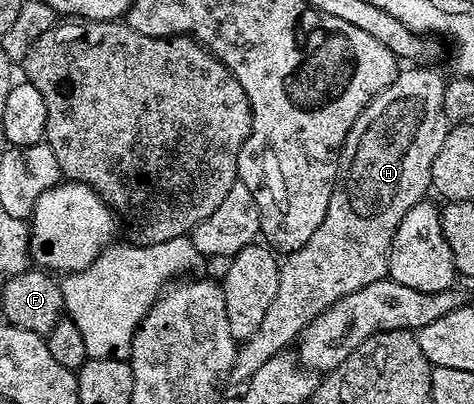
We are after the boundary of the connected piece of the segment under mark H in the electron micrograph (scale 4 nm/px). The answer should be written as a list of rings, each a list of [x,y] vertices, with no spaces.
[[[415,65],[412,71],[407,69],[400,70],[399,76],[395,78],[395,82],[390,83],[387,88],[372,99],[371,103],[357,117],[357,121],[353,121],[353,129],[349,129],[349,133],[345,137],[345,145],[343,152],[339,154],[339,178],[335,181],[335,188],[329,197],[329,209],[325,209],[325,221],[321,221],[321,225],[317,225],[317,233],[313,233],[313,237],[309,237],[309,241],[305,241],[305,245],[301,245],[301,249],[290,252],[282,260],[279,269],[279,288],[277,289],[277,297],[273,297],[273,305],[269,305],[269,313],[265,313],[265,321],[261,321],[261,325],[250,337],[242,340],[238,344],[235,352],[235,360],[229,372],[229,378],[239,385],[246,384],[248,379],[253,377],[253,373],[257,373],[257,369],[261,369],[261,365],[265,365],[265,361],[269,361],[269,357],[286,352],[287,347],[296,342],[302,335],[305,328],[311,324],[316,317],[321,314],[329,305],[338,301],[341,297],[345,297],[354,291],[360,291],[365,285],[369,285],[378,279],[388,278],[387,262],[389,261],[389,253],[391,252],[391,242],[397,233],[397,225],[401,225],[401,217],[405,217],[405,213],[409,213],[409,209],[413,209],[413,205],[424,202],[426,191],[431,187],[431,166],[433,165],[433,157],[437,157],[437,153],[441,153],[441,145],[445,141],[449,130],[449,124],[445,117],[445,109],[443,108],[443,98],[445,97],[444,76],[439,76],[435,71],[426,71],[426,66]]]

